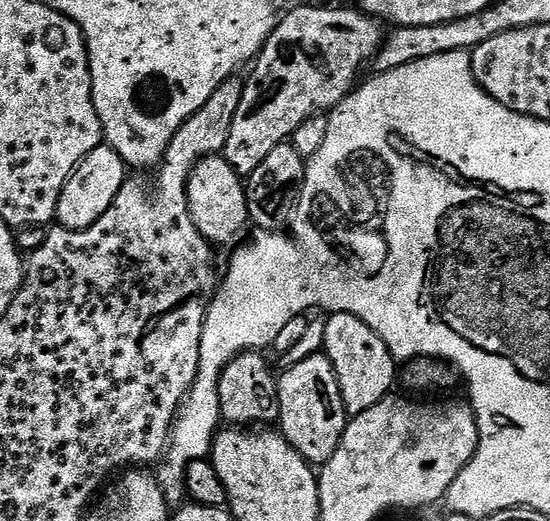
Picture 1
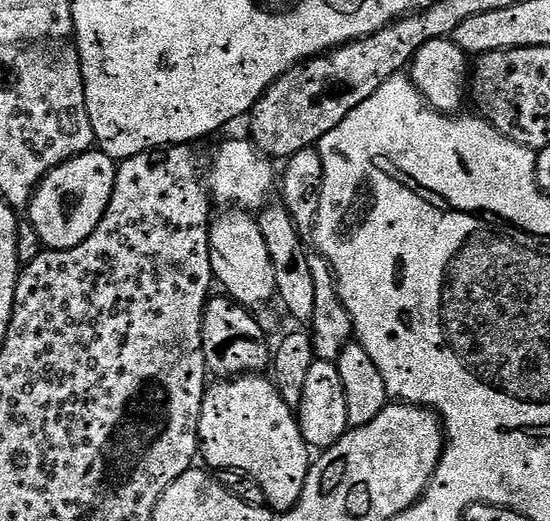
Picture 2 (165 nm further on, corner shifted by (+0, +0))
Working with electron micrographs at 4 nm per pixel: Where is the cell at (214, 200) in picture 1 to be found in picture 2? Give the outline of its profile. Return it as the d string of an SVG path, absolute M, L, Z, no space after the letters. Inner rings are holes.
M224 210L220 217L211 221L208 229L208 245L210 246L210 266L215 283L220 284L225 293L237 304L249 310L256 310L259 304L276 296L274 282L274 266L270 262L270 254L266 250L266 242L262 239L262 230L255 219L252 220L247 211Z

